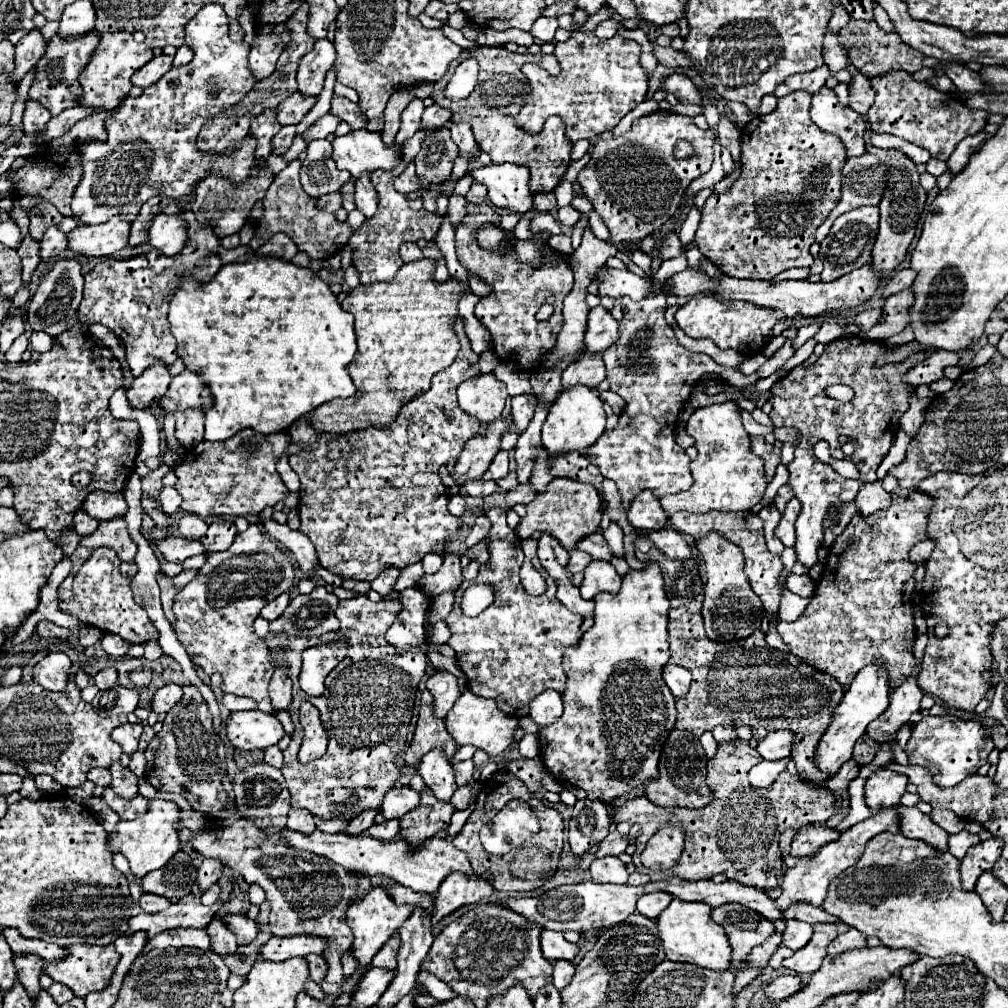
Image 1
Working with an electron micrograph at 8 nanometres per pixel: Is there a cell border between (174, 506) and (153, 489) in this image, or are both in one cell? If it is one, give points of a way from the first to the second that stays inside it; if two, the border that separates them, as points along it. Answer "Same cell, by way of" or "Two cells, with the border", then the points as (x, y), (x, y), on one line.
Two cells, with the border (162, 511), (162, 505), (159, 499), (159, 495), (162, 491), (163, 486)

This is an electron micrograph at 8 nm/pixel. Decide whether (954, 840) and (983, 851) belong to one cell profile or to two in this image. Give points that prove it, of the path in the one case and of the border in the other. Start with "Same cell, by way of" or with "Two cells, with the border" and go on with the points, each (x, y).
Two cells, with the border (961, 861), (962, 858), (966, 856), (967, 851), (972, 846), (975, 846), (976, 844), (978, 844), (978, 842), (981, 842)

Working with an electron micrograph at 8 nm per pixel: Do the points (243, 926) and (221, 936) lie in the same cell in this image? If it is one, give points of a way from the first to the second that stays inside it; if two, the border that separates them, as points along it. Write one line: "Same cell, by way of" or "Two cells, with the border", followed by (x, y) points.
Two cells, with the border (222, 917), (222, 920), (225, 922), (225, 925), (228, 925), (229, 929), (232, 929), (232, 932), (236, 935), (237, 943), (239, 945)

